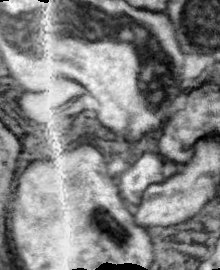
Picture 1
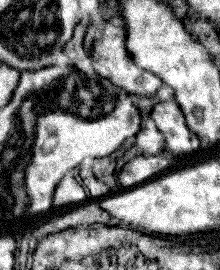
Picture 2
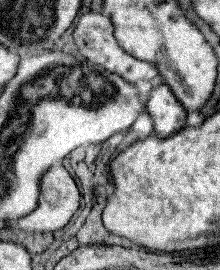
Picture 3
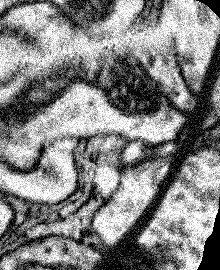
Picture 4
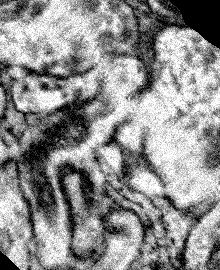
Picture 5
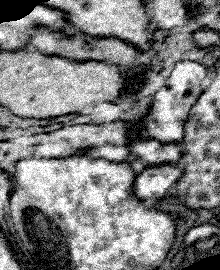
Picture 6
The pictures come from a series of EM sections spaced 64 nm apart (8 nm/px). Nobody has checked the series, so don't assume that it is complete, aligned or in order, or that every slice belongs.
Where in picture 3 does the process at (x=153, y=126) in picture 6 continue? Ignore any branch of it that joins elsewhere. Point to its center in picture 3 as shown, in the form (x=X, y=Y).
(x=94, y=36)

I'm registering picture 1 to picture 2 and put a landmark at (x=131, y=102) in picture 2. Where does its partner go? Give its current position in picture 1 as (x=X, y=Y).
(x=156, y=133)

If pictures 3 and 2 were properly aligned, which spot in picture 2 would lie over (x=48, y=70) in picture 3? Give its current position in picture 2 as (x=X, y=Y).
(x=55, y=85)

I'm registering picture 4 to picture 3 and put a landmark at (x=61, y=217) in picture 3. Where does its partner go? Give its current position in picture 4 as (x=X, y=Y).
(x=54, y=196)

